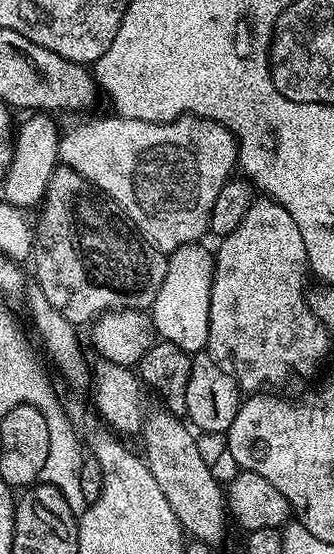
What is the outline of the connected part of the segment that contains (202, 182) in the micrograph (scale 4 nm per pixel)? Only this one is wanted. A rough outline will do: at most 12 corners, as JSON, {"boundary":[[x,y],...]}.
{"boundary":[[94,118],[58,162],[155,250],[207,233],[238,166],[226,126]]}

